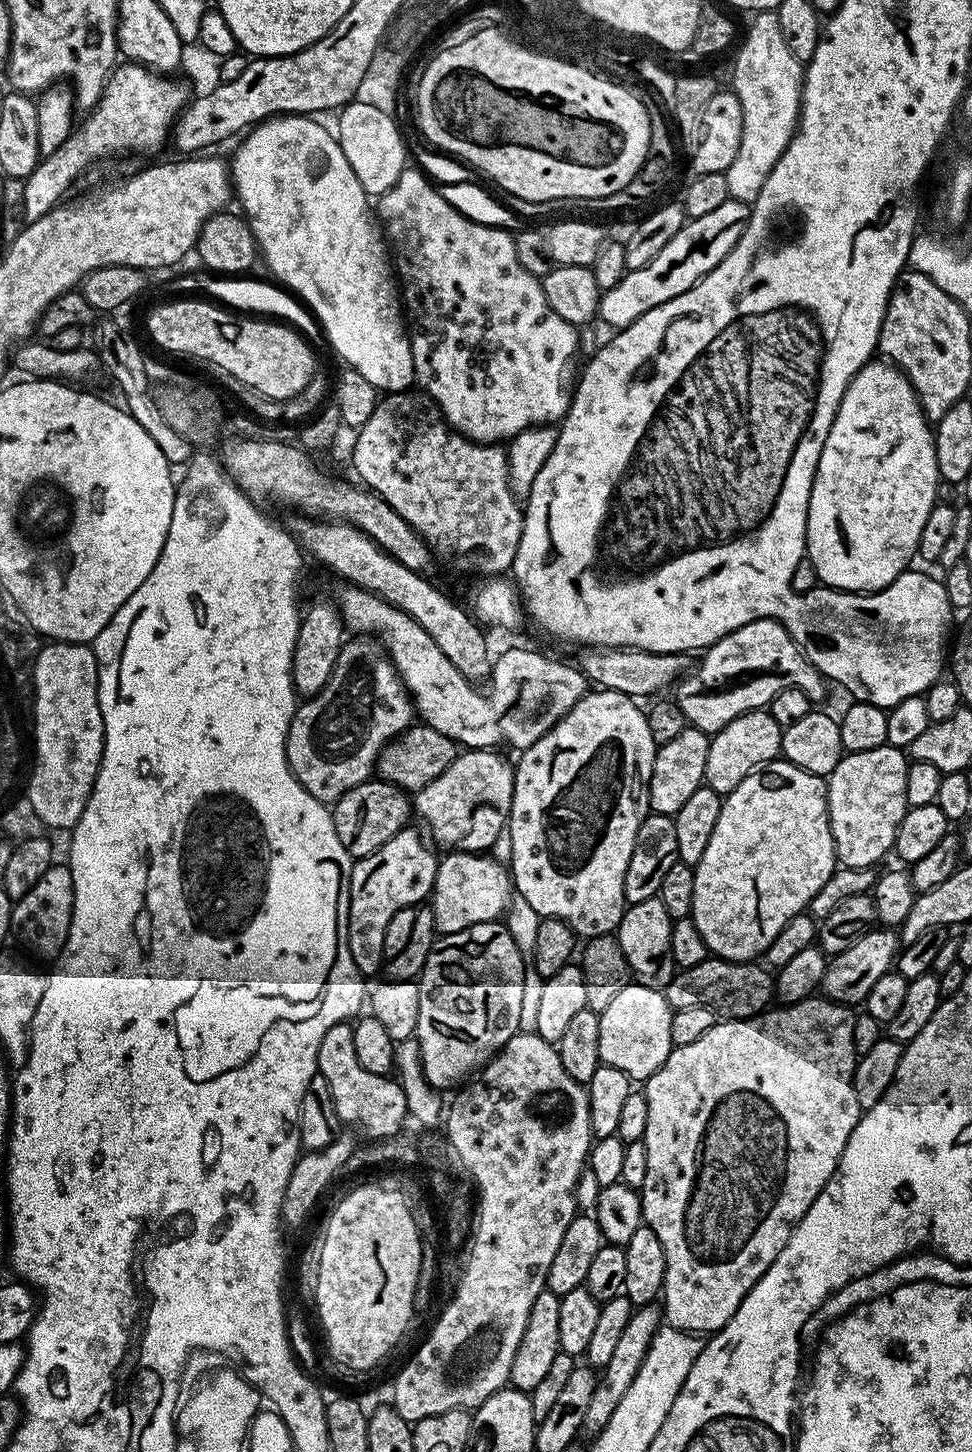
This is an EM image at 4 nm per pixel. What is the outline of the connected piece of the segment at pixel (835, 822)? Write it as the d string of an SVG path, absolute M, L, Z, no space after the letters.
M886 743L881 748L850 752L840 757L838 766L827 777L828 825L832 831L832 841L836 847L836 859L846 868L871 868L879 865L879 860L887 852L893 851L898 826L910 805L906 798L906 774L910 760L899 748Z

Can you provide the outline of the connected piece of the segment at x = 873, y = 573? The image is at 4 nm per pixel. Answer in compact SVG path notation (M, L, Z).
M876 358L864 364L858 374L846 386L842 394L842 402L836 411L834 422L830 426L830 434L826 434L826 442L822 446L822 454L818 458L816 473L812 479L812 493L808 499L808 543L806 559L814 566L816 579L821 585L838 588L841 592L878 592L885 588L894 578L898 578L909 567L908 564L917 555L920 547L922 526L926 526L926 518L930 518L930 510L938 502L936 487L941 487L942 481L938 462L936 461L936 442L930 421L920 406L920 400L912 389L907 376L891 362Z

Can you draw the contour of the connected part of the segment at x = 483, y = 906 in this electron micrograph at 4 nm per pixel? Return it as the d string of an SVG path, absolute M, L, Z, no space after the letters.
M449 851L436 865L430 907L440 934L461 932L471 924L499 921L514 895L510 872L501 861L478 852Z

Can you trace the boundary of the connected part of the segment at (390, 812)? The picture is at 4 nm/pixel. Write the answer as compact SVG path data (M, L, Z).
M370 778L365 784L354 786L342 798L337 800L331 809L334 830L338 834L338 842L346 846L346 850L354 858L374 854L394 834L398 834L409 823L408 815L414 812L414 804L409 793L379 778Z

